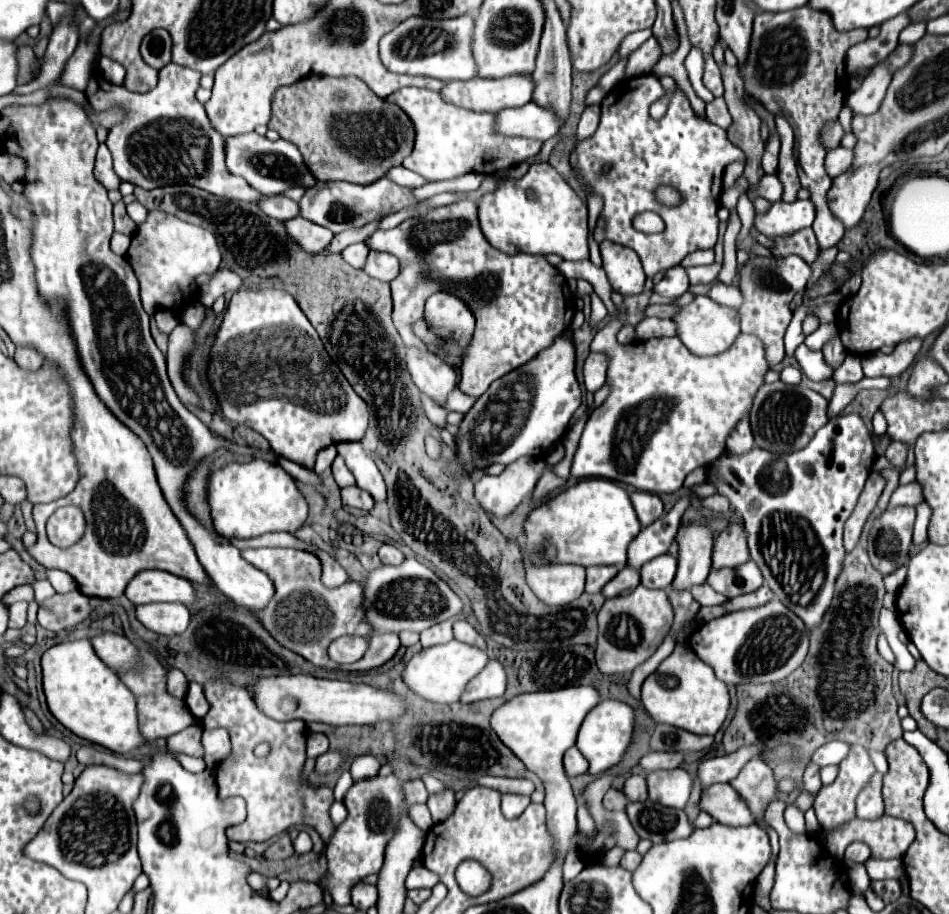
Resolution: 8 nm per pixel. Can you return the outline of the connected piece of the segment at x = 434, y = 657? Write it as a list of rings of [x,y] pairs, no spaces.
[[[448,641],[448,643],[442,643],[442,645],[434,645],[434,647],[428,647],[428,649],[422,649],[420,653],[416,653],[404,667],[404,673],[402,673],[402,679],[406,681],[406,685],[420,697],[428,699],[428,701],[434,701],[434,703],[456,703],[460,701],[468,681],[472,677],[476,677],[484,667],[486,663],[490,661],[488,653],[474,647],[474,645],[468,645],[468,643],[462,643],[462,641]]]

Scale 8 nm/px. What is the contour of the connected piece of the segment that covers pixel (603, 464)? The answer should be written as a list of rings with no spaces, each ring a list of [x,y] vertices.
[[[612,319],[612,323],[596,333],[590,345],[592,351],[608,357],[606,383],[610,385],[610,395],[590,413],[570,475],[576,479],[604,477],[648,493],[674,493],[682,487],[690,471],[716,461],[726,451],[728,431],[748,413],[754,393],[764,383],[764,373],[768,371],[764,347],[754,335],[740,335],[732,351],[714,357],[698,357],[692,355],[676,337],[620,345],[616,341],[618,329],[620,323]]]

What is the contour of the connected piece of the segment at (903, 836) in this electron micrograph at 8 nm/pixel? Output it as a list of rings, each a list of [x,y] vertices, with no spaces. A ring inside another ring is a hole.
[[[884,815],[876,821],[862,821],[856,817],[852,823],[840,827],[836,835],[826,835],[824,847],[830,855],[842,860],[846,847],[854,839],[872,845],[872,857],[900,859],[916,839],[916,833],[910,833],[910,823],[898,817]]]

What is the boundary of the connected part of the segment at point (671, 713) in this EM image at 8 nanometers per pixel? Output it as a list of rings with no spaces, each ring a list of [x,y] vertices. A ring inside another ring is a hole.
[[[678,643],[674,653],[670,657],[666,657],[660,663],[660,667],[644,681],[642,703],[648,711],[648,715],[656,723],[668,723],[668,725],[674,725],[674,727],[680,727],[686,731],[694,731],[696,735],[716,735],[730,711],[730,691],[728,691],[726,683],[714,675],[714,669],[708,663],[698,659],[698,655],[690,647],[686,647],[684,643]]]

